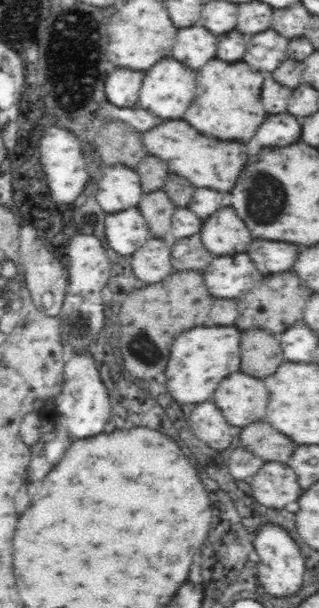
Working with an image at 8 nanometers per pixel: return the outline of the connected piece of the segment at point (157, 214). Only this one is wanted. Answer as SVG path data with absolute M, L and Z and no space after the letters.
M163 189L153 190L147 192L147 195L142 195L137 208L143 214L153 235L163 237L163 235L167 235L167 231L171 231L173 211L176 209Z

